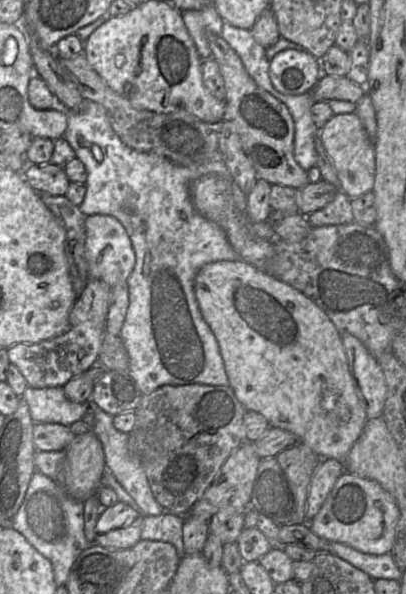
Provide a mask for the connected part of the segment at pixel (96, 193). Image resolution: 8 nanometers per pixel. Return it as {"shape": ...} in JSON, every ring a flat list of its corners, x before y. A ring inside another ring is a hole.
{"shape":[[83,98,77,108,64,110,67,113,67,128,62,137,84,164,87,174,84,183,86,193,79,209,86,216,104,214,115,217,124,226,135,252,135,265,127,280,129,305,120,333,129,358,129,375,143,395,163,385,229,386,218,343,201,315,194,283,198,271,204,265,217,261,241,261,241,258,230,245,224,231,195,210,188,188,191,181,215,173,231,180,232,194,241,211,246,210,247,195,232,180,218,149,203,163,179,165,156,153,138,152,126,146,114,132,106,109,100,103],[92,144,99,146,102,151,104,157,101,161,94,158]]}

